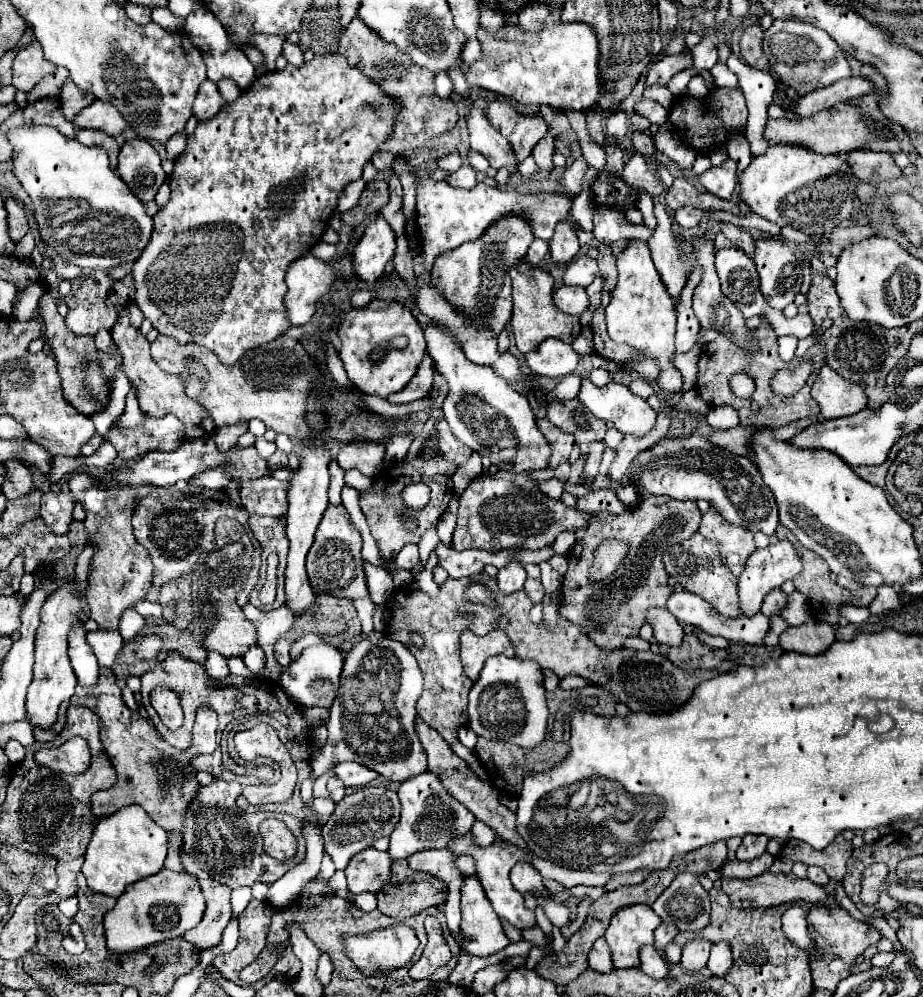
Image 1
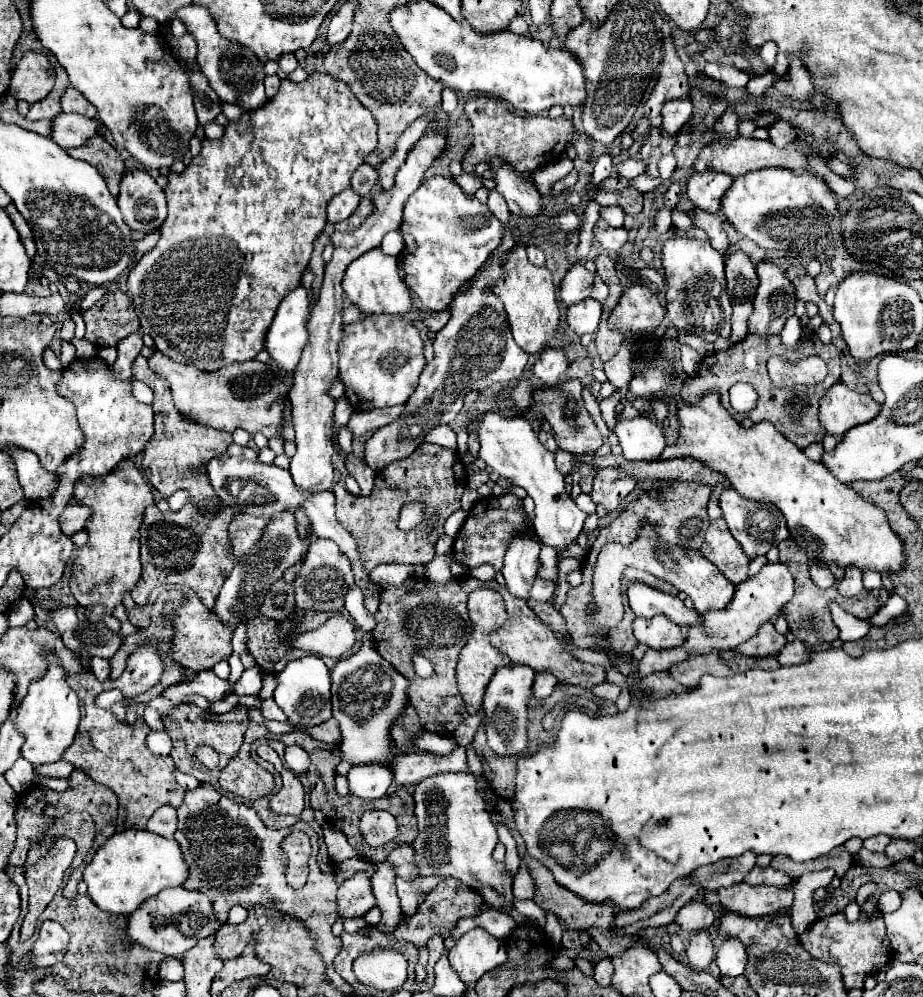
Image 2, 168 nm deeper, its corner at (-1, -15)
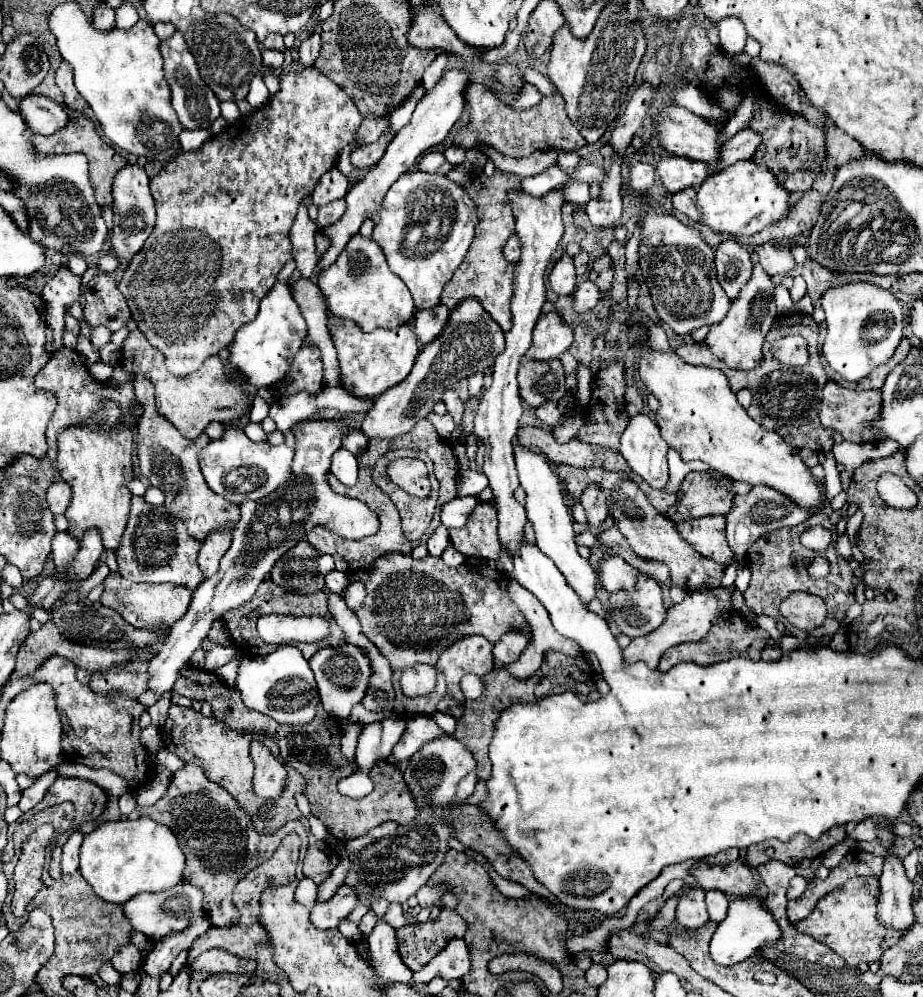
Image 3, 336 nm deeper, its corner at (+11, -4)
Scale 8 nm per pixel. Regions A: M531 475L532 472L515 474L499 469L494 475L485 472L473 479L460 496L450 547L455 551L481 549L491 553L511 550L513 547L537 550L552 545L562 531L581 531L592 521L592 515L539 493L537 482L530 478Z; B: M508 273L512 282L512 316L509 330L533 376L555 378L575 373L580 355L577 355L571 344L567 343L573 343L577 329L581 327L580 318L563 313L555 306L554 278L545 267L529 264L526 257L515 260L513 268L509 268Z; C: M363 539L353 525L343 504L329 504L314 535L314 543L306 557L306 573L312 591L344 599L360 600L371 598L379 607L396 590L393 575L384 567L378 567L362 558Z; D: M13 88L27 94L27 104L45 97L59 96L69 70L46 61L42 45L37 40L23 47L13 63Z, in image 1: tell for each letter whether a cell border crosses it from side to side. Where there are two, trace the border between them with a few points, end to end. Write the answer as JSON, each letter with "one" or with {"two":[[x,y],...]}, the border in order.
{"A":"one","B":{"two":[[566,343],[559,338],[545,338],[535,348],[523,354]]},"C":{"two":[[363,559],[362,568],[370,597]]},"D":{"two":[[57,67],[42,80],[26,93]]}}

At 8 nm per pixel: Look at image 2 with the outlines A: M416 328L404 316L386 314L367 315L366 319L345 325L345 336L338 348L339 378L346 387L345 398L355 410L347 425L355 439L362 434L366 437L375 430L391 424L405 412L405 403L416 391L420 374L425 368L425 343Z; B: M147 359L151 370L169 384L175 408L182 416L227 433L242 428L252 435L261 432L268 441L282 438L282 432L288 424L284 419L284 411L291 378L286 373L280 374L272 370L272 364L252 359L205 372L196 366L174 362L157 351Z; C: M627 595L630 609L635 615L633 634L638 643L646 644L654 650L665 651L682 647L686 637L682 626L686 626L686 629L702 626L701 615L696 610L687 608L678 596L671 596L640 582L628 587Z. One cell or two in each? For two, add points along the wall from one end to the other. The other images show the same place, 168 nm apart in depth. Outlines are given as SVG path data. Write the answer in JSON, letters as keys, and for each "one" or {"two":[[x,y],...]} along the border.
{"A":{"two":[[404,404],[379,407],[355,411]]},"B":"one","C":{"two":[[635,617],[649,618],[662,613],[681,627]]}}

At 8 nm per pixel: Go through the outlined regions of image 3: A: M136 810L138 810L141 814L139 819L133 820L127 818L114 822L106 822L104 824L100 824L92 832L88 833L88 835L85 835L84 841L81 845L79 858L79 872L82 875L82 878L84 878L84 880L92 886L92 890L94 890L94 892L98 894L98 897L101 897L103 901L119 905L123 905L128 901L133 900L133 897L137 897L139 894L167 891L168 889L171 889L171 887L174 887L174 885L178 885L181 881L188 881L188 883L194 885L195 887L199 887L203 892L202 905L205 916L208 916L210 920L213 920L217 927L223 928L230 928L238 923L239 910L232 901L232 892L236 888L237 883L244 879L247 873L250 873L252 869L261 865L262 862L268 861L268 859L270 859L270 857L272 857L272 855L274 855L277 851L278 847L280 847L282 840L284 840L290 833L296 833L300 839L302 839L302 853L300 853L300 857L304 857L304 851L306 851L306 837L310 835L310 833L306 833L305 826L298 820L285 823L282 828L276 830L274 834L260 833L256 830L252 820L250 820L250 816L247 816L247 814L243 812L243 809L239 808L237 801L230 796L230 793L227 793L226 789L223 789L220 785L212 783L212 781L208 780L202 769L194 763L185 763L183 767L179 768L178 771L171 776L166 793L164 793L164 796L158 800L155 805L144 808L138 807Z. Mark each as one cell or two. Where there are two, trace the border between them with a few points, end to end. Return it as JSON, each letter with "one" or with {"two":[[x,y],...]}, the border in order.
{"A":{"two":[[141,816],[145,815],[165,824],[176,837],[185,856],[183,880]]}}

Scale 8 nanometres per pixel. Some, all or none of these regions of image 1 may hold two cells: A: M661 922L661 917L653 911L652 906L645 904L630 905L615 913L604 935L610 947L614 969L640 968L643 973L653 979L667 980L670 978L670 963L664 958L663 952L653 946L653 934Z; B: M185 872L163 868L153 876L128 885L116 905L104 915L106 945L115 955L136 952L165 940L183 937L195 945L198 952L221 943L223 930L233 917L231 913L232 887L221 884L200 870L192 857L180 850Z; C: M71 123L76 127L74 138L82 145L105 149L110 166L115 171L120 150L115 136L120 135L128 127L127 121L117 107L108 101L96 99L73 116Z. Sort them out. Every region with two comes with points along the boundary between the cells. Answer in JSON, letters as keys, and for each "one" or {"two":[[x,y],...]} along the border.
{"A":{"two":[[652,946],[644,945],[639,950],[640,967]]},"B":{"two":[[185,872],[191,873],[197,879],[205,899],[205,907],[200,921],[183,936]]},"C":{"two":[[76,128],[96,128],[114,137]]}}

